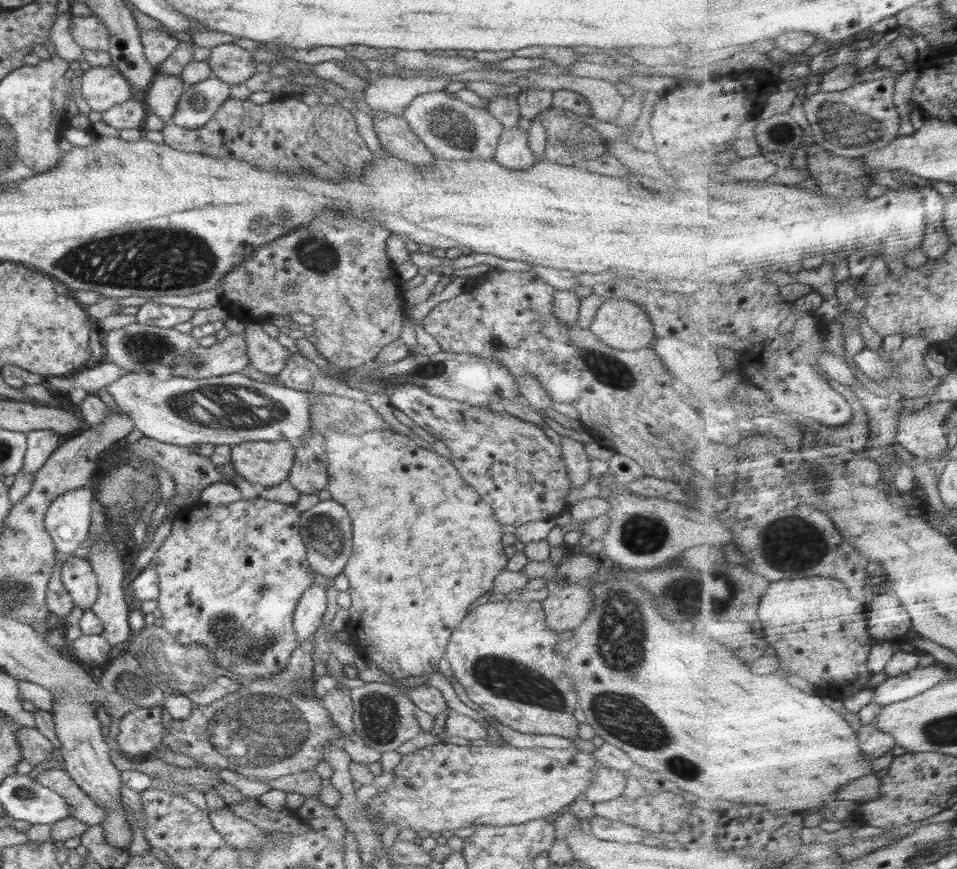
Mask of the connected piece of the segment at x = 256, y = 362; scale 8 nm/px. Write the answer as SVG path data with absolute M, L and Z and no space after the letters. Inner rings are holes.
M248 323L245 339L247 357L256 370L267 375L278 375L286 366L292 352L270 337L260 324Z

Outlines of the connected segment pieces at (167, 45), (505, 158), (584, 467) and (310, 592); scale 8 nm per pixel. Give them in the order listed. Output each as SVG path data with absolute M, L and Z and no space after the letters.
M153 28L140 32L144 56L155 70L160 68L160 64L181 42L169 32L170 30L166 28Z
M520 127L503 129L493 158L510 170L526 170L537 161L530 149L525 133Z
M560 435L560 446L563 461L574 488L584 486L592 477L590 475L591 460L588 460L585 445L571 437Z
M312 583L300 596L293 614L293 627L300 643L309 640L321 626L326 609L325 588Z

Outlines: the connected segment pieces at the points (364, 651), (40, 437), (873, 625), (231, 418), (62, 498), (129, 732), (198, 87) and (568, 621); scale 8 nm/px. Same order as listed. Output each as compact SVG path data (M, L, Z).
M389 429L365 432L364 434L344 434L343 432L322 431L327 462L328 484L332 500L341 504L350 515L353 530L352 552L343 573L349 580L348 594L351 596L351 607L346 624L341 628L347 642L351 641L356 650L364 657L372 658L378 669L396 679L412 677L431 678L438 672L439 663L445 656L446 647L452 631L468 614L470 606L477 598L493 590L496 576L506 569L508 557L502 544L501 524L496 522L492 507L460 476L458 469L436 451L417 445L416 440Z
M36 429L28 431L25 435L27 450L24 454L24 466L19 473L35 473L59 447L59 434L52 429Z
M906 606L872 610L868 614L870 632L877 642L890 641L892 638L904 636L913 628L913 621Z
M144 371L129 372L107 389L140 432L160 442L185 447L194 443L237 445L257 440L295 443L312 430L310 407L317 399L283 384L255 382L242 372L202 379L177 372L169 380L158 380L154 373Z
M75 488L57 496L45 514L45 529L58 552L73 552L89 535L91 504L95 493L87 488Z
M164 706L138 708L128 712L120 722L120 734L116 742L119 753L132 756L145 755L162 746L161 739L164 736L162 724L162 711Z
M215 76L196 84L186 84L171 123L187 129L203 127L230 98L230 87Z
M571 584L569 587L556 590L541 601L547 621L546 626L555 633L562 633L563 630L574 630L578 628L593 609L591 592L581 584Z

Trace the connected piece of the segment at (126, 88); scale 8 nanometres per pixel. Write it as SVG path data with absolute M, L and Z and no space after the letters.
M113 66L90 68L81 77L81 96L92 111L103 113L115 104L126 102L135 93L132 85Z

